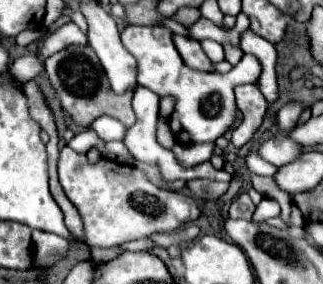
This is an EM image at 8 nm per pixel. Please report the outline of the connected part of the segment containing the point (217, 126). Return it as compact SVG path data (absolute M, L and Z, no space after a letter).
M127 26L121 32L121 42L125 48L137 58L137 84L143 88L149 88L157 96L173 96L175 98L175 110L171 114L171 124L179 124L177 138L179 142L215 142L219 136L223 136L237 120L237 104L233 96L233 88L237 84L255 84L261 74L261 62L253 54L245 54L241 62L227 74L207 74L191 70L183 64L175 44L173 44L173 32L165 26Z

